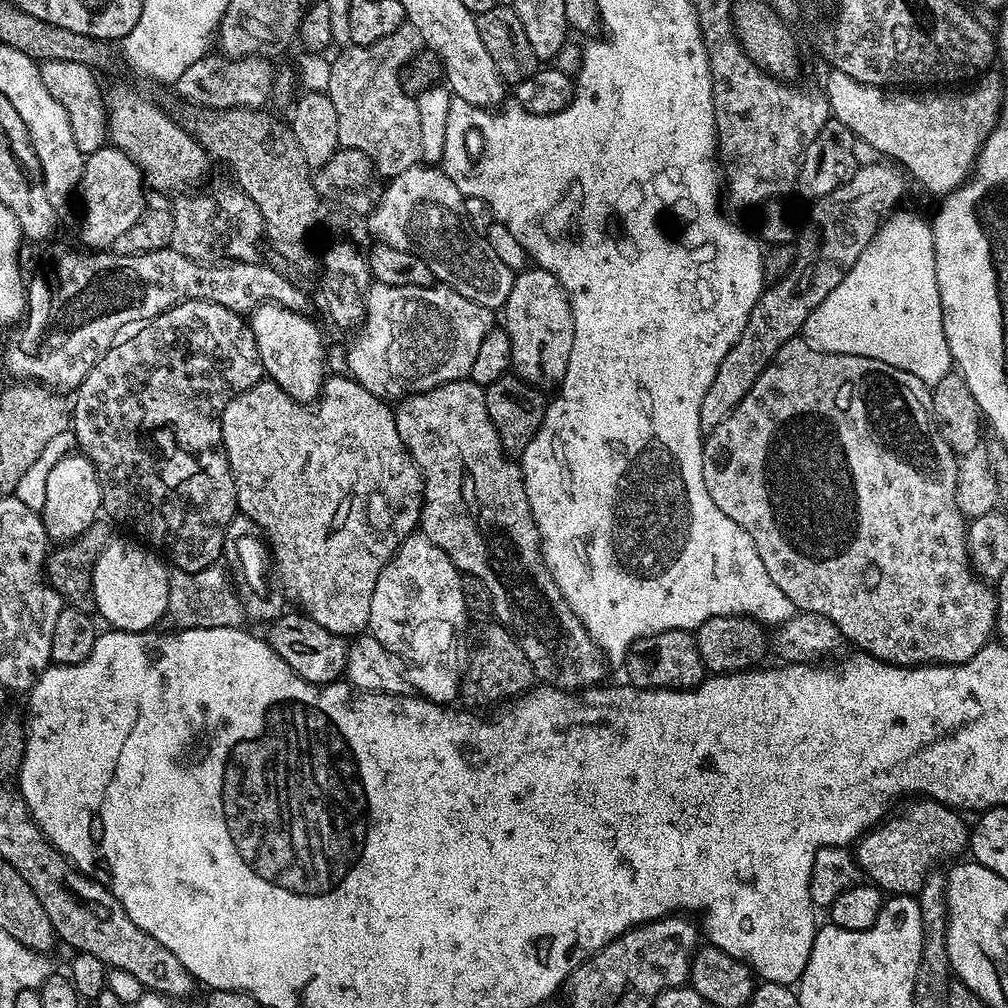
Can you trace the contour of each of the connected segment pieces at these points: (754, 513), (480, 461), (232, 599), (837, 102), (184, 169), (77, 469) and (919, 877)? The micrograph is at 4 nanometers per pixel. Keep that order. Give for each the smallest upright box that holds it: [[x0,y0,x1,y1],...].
[[702,338,997,666],[395,378,606,690],[167,566,246,629],[824,69,1006,198],[106,84,210,194],[42,454,101,542],[854,799,970,896]]

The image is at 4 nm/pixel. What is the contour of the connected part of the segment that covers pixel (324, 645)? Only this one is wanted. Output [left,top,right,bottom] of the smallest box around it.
[266,610,349,684]

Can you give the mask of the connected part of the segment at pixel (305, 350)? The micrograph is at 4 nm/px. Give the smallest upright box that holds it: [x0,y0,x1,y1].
[250,304,326,404]

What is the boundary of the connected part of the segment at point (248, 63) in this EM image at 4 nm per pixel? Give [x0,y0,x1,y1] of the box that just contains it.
[174,54,274,110]

